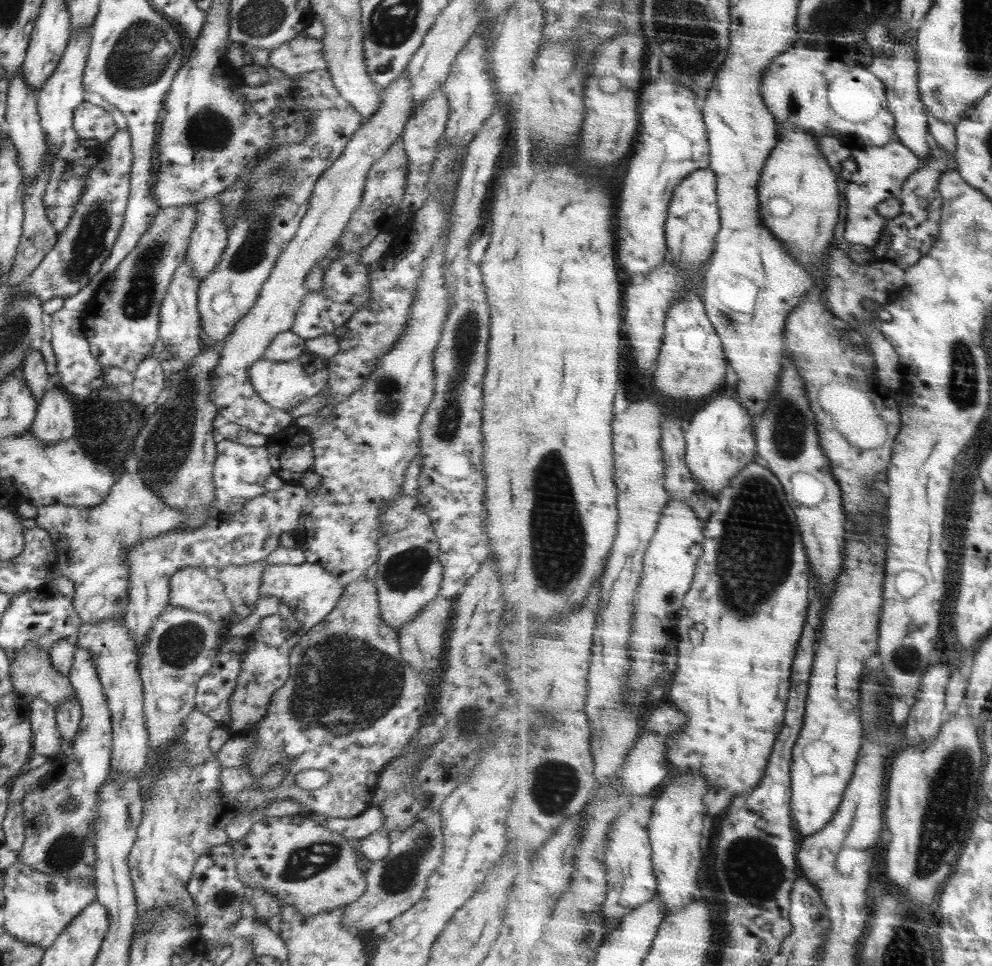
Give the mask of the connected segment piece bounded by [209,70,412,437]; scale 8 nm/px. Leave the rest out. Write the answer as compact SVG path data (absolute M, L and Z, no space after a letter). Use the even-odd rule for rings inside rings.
M405 70L384 90L378 110L361 123L339 158L316 181L308 211L301 218L296 234L280 253L252 308L236 323L222 343L218 367L215 368L215 377L211 380L209 398L217 406L218 414L228 422L246 426L251 432L267 437L292 424L292 417L288 413L270 406L259 397L248 378L248 369L263 356L266 347L279 332L291 330L296 311L310 292L303 286L306 276L314 266L318 266L320 259L330 250L334 250L348 219L360 208L368 170L404 133L407 120L412 114L411 80L407 74Z

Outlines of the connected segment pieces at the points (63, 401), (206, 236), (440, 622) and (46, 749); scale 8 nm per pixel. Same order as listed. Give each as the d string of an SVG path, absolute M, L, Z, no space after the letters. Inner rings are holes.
M61 385L48 389L38 403L31 431L41 442L68 440L76 432L74 398ZM55 390L55 391L52 391Z
M220 196L204 199L194 206L197 221L186 257L194 269L194 275L202 281L220 262L227 247L229 229L223 223L224 207L220 203Z
M436 596L434 600L431 600L422 608L422 611L412 621L409 621L398 632L402 660L410 664L415 672L433 672L435 668L438 668L444 634L446 634L446 628L448 628L448 622L451 619L450 616L453 614L453 601L454 598Z
M31 697L29 704L35 752L47 758L58 754L62 748L62 739L57 727L55 707L36 697Z

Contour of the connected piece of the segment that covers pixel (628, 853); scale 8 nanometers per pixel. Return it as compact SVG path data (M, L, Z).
M647 794L640 798L634 798L633 804L627 808L622 816L612 825L611 838L607 848L608 880L611 885L607 903L604 903L605 928L611 928L612 932L619 929L625 916L632 914L637 908L650 903L659 891L659 877L656 876L655 861L653 860L653 846L651 841L651 824L655 814L656 803L659 802L656 794Z

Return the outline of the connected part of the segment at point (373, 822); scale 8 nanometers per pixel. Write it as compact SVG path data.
M368 807L354 818L328 818L326 825L332 832L358 841L383 828L384 815L379 807Z

